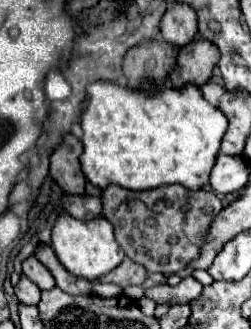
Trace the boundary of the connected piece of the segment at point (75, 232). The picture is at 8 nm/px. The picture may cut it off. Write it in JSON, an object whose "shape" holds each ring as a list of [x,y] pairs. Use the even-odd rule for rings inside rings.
{"shape":[[[66,212],[60,214],[52,226],[52,248],[68,272],[88,280],[96,280],[98,276],[114,270],[124,260],[124,252],[112,232],[112,224],[104,218],[82,222]]]}

